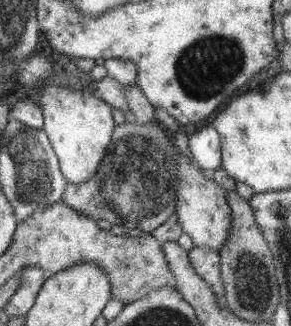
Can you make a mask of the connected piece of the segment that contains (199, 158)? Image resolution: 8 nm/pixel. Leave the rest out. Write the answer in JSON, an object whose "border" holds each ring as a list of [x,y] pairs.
{"border":[[[211,125],[188,135],[188,138],[193,163],[207,174],[222,168],[220,137]]]}

